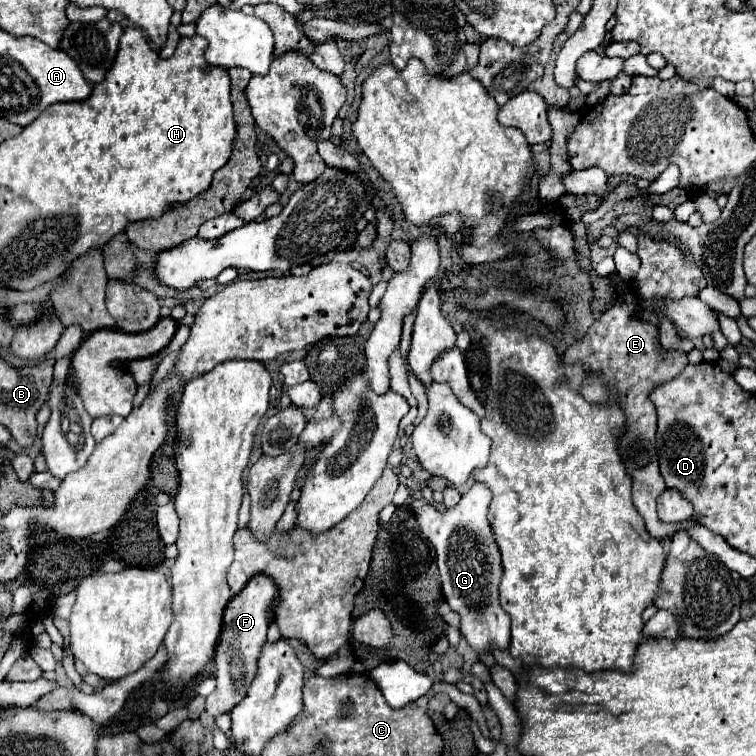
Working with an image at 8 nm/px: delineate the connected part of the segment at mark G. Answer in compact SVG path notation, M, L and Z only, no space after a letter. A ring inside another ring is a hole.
M474 482L454 508L438 510L430 504L414 510L416 520L426 538L436 548L436 562L440 570L442 592L448 606L460 616L460 632L468 644L482 654L484 650L510 648L510 616L500 606L500 580L502 560L500 548L488 522L488 506L492 494L486 484Z

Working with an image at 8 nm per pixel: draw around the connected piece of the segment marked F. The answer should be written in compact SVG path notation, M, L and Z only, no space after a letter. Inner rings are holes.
M256 576L248 582L248 586L236 594L224 610L224 628L220 634L220 642L216 646L216 690L206 698L206 712L214 718L222 714L230 714L234 706L246 698L250 682L258 672L258 658L262 652L262 644L266 640L266 630L270 624L272 604L276 598L276 586L266 576ZM238 664L246 664L246 668L238 668Z

